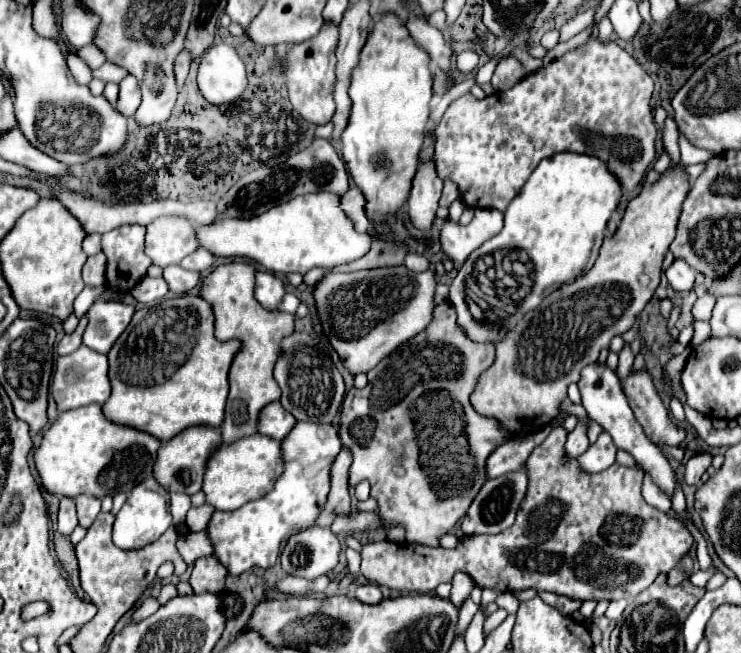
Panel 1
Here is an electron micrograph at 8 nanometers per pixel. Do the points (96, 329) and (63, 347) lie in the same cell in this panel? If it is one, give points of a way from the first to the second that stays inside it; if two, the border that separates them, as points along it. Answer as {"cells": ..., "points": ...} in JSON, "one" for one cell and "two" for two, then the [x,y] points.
{"cells":"two","points":[[82,345],[82,335],[84,334],[84,329],[87,325],[87,318],[84,317]]}

